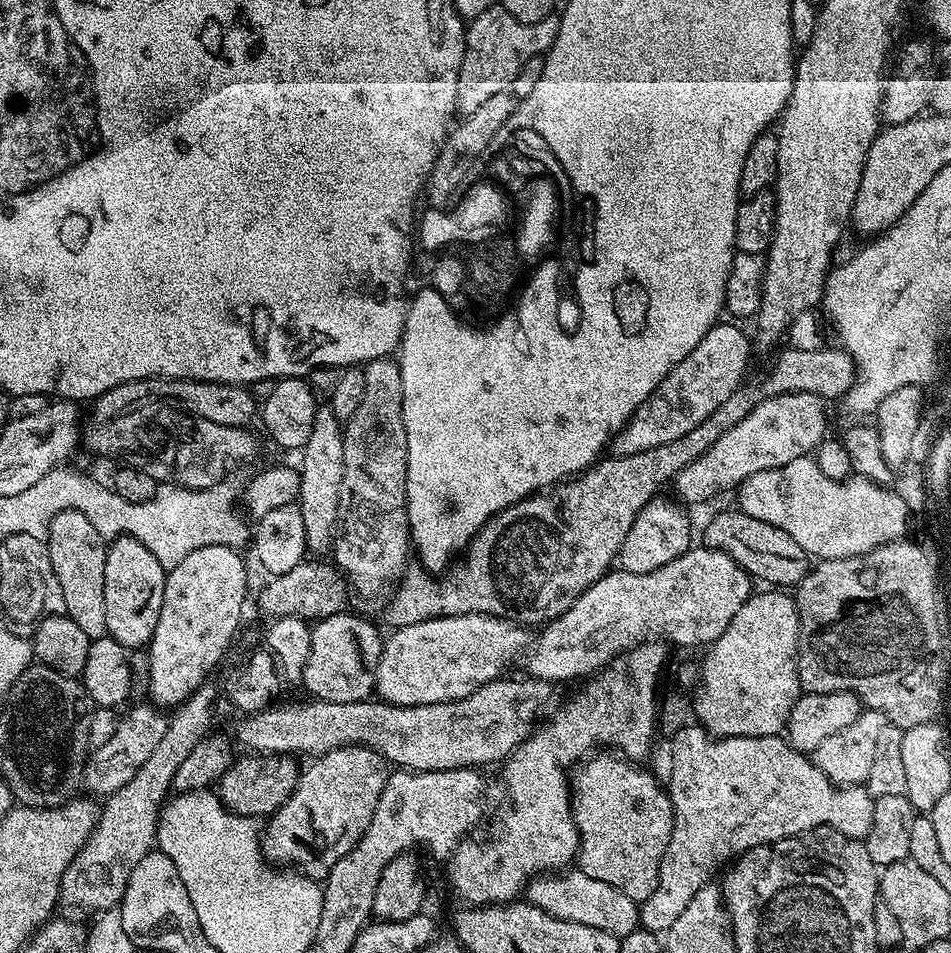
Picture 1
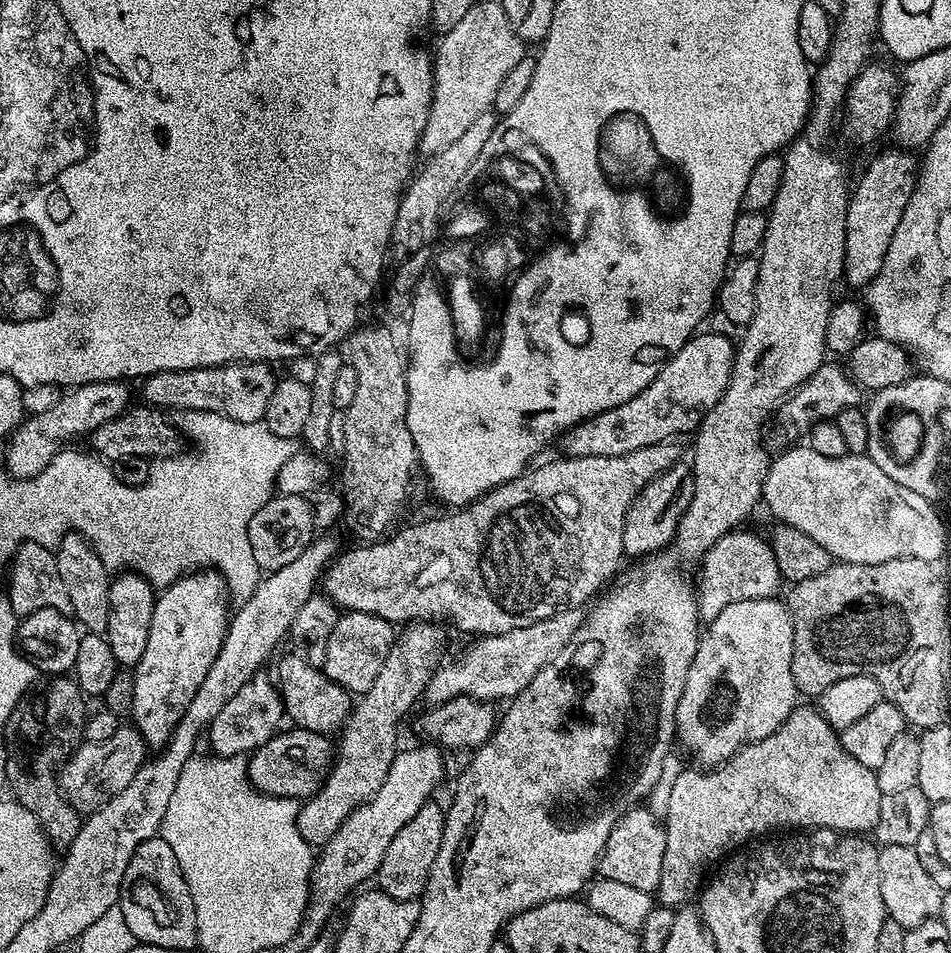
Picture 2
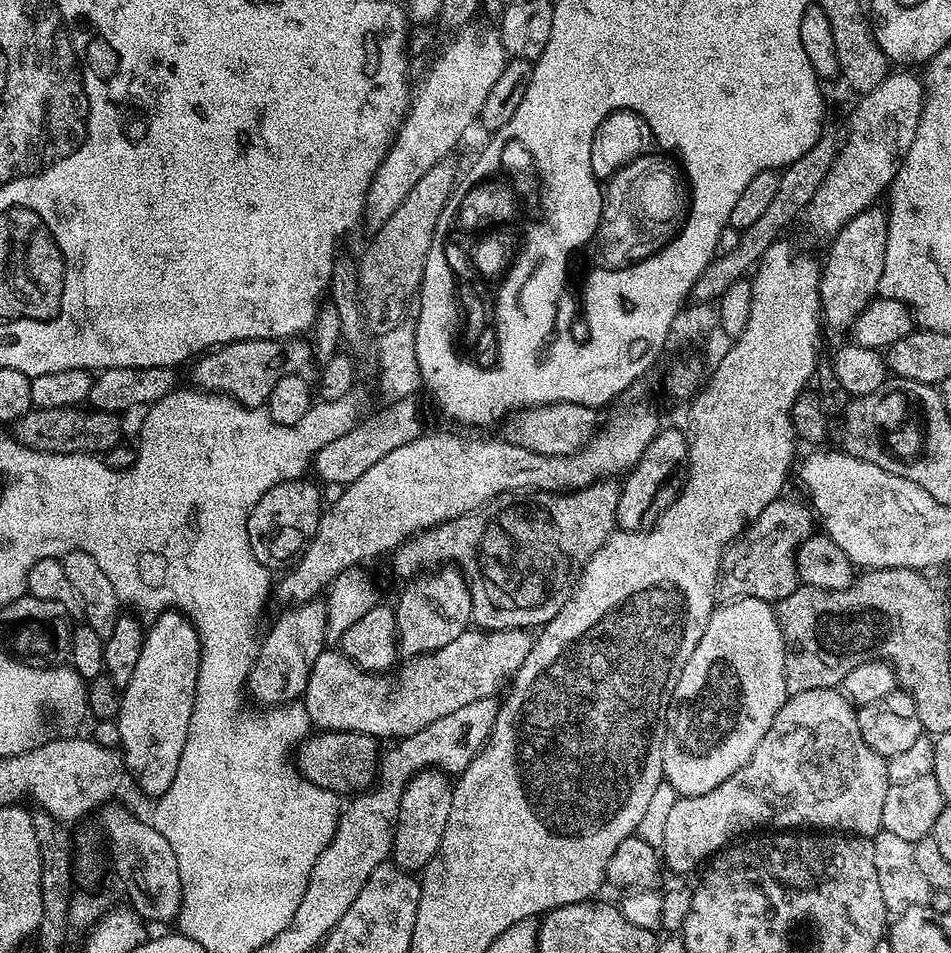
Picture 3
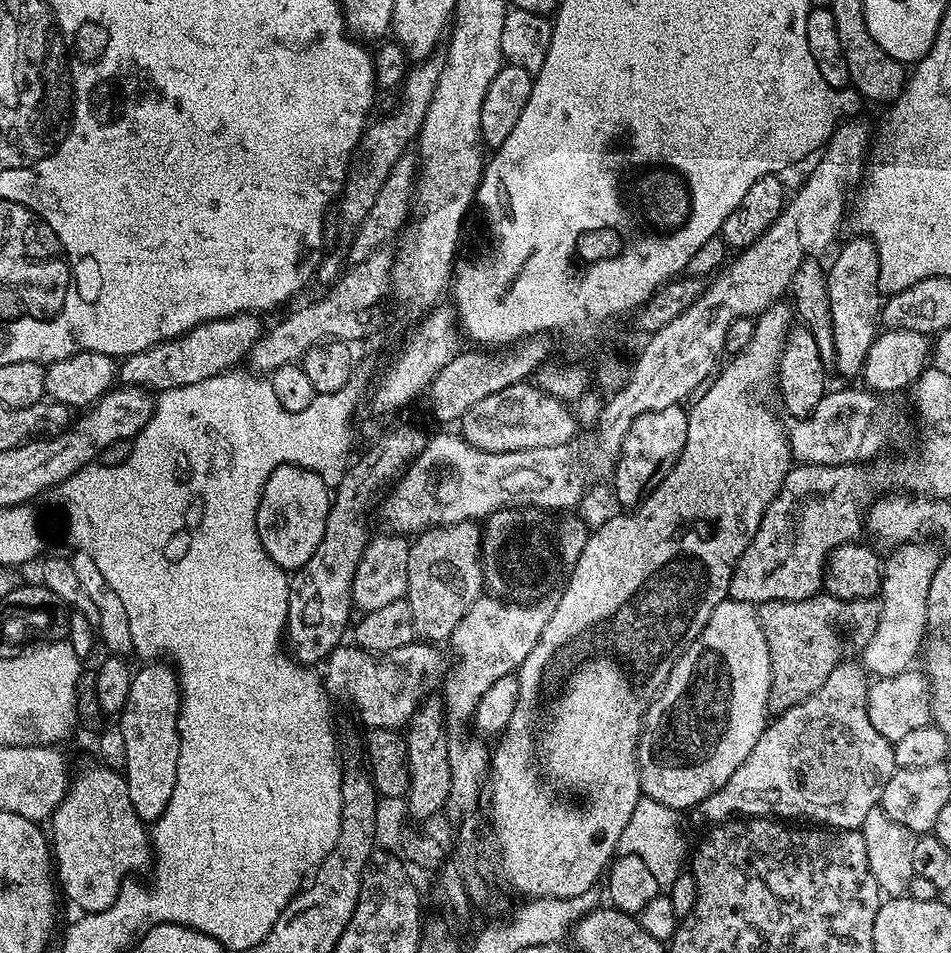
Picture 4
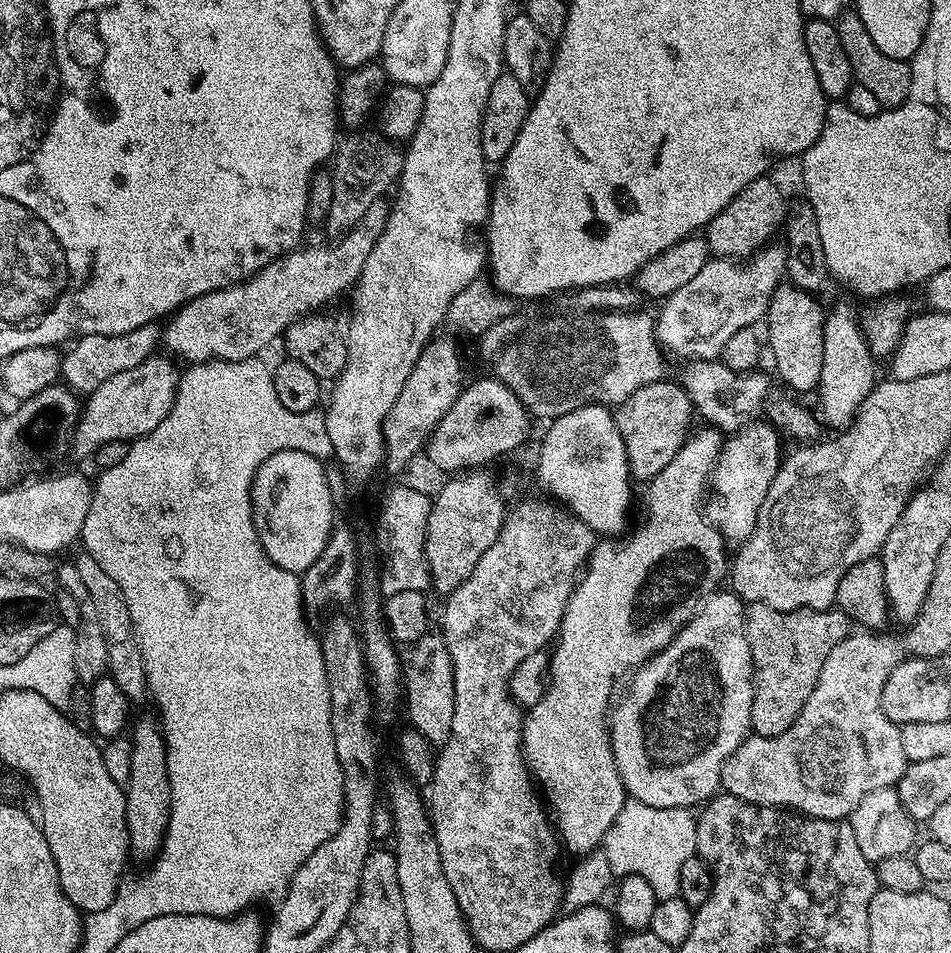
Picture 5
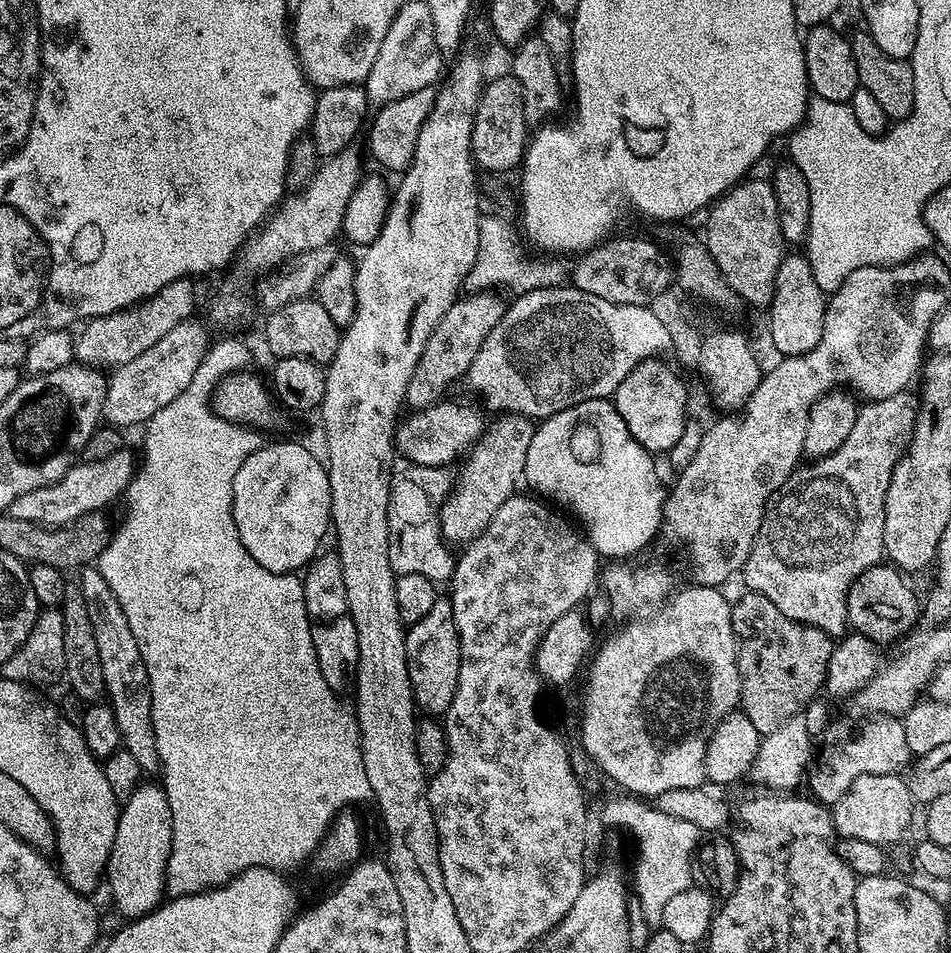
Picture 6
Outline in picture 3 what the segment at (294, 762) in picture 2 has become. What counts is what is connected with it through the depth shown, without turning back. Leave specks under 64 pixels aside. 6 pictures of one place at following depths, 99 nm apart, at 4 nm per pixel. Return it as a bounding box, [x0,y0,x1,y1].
[294,730,382,794]

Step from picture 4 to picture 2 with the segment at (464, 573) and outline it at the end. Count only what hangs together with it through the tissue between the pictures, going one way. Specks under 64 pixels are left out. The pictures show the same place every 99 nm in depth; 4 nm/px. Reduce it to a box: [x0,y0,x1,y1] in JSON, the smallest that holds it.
[298,622,442,846]

